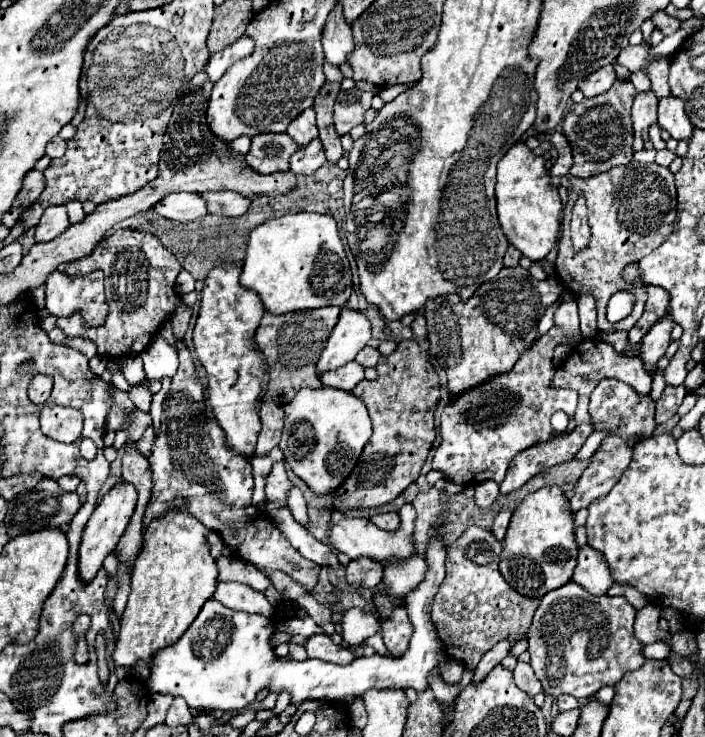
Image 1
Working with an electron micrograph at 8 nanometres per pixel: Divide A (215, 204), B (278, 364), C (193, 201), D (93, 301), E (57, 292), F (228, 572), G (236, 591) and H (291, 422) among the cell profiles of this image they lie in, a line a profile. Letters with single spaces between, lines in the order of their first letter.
A
B
C
D E
F
G
H

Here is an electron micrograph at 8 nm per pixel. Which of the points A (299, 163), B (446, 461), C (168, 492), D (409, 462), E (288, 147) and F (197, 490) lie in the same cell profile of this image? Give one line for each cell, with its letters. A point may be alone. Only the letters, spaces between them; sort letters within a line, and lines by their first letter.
A
B
C F
D
E

